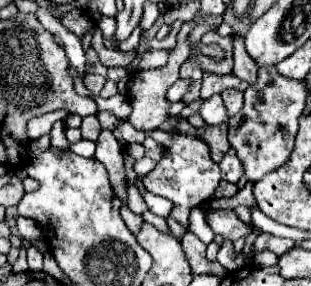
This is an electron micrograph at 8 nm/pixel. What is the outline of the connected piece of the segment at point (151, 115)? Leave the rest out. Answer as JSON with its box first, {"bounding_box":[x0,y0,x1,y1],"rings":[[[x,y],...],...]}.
{"bounding_box":[127,16,223,132],"rings":[[[201,16],[199,20],[183,22],[183,26],[179,28],[179,34],[177,34],[177,44],[175,44],[175,48],[167,50],[167,52],[169,52],[169,58],[167,58],[167,64],[165,64],[165,66],[147,68],[147,70],[135,70],[135,72],[133,72],[133,76],[131,76],[133,84],[131,84],[129,92],[127,92],[127,100],[129,100],[129,104],[131,104],[131,114],[129,114],[127,122],[129,122],[133,128],[137,128],[137,130],[141,130],[141,132],[153,132],[153,130],[157,130],[157,128],[163,126],[163,122],[169,118],[169,108],[171,108],[171,102],[165,98],[165,94],[167,94],[169,86],[177,82],[177,78],[179,78],[179,66],[181,66],[193,52],[201,52],[201,54],[207,52],[205,46],[201,46],[201,44],[191,44],[191,42],[189,42],[191,30],[193,30],[195,26],[217,26],[217,24],[221,24],[221,22],[223,22],[221,16]]]}

